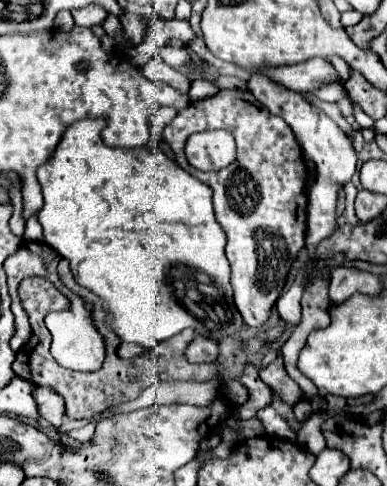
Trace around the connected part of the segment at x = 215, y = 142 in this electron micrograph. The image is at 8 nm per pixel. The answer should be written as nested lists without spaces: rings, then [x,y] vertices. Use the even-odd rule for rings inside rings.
[[[206,131],[186,141],[186,157],[200,171],[220,171],[236,161],[236,143],[230,131]]]

